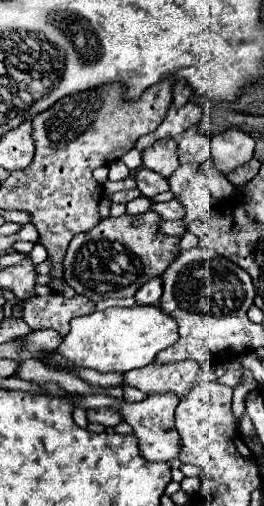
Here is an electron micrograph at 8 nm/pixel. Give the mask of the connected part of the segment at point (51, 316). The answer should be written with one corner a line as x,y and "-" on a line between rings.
51,292
49,296
33,296
27,302
23,302
23,322
31,330
57,330
61,336
69,332
69,322
75,316
85,316
95,312
95,302
87,300
85,296
73,296
65,298
57,292

